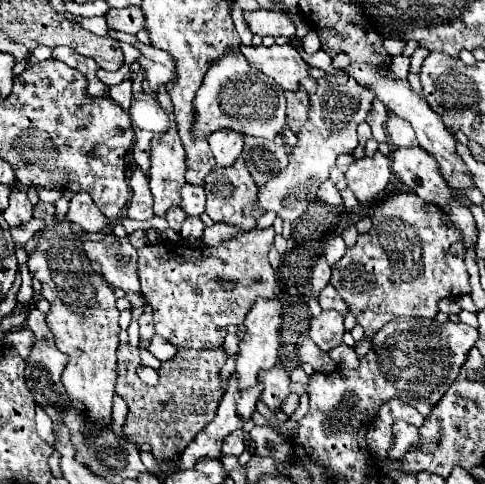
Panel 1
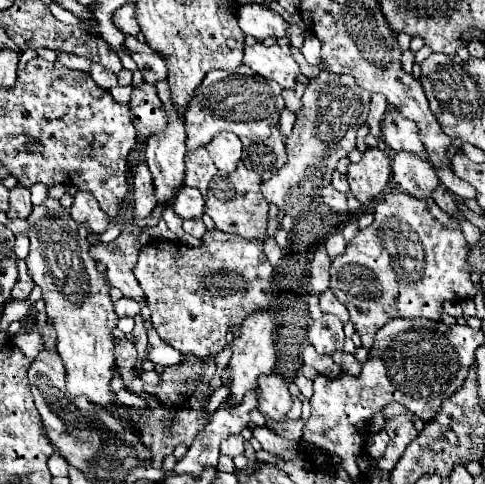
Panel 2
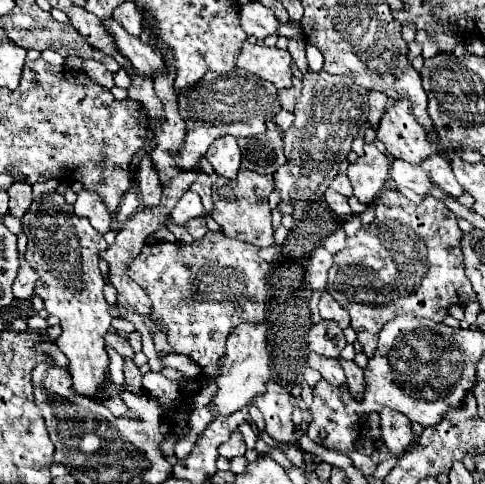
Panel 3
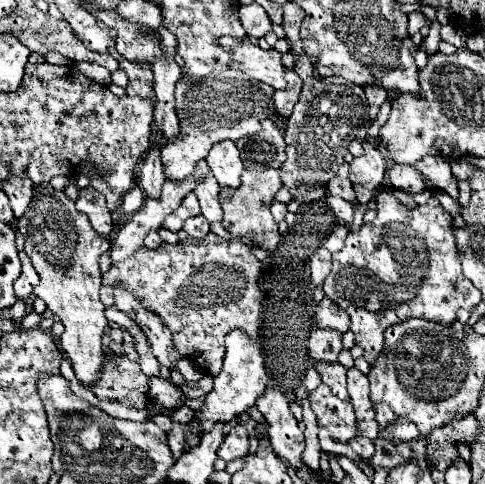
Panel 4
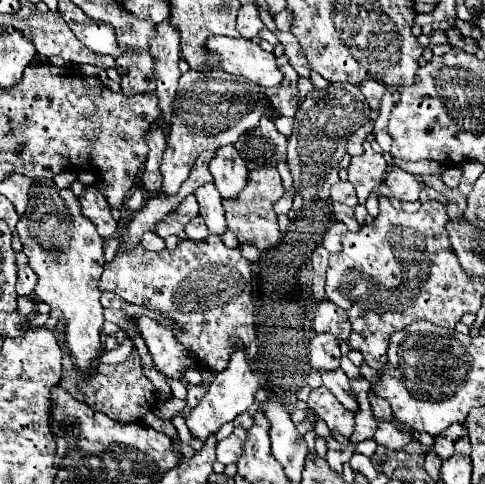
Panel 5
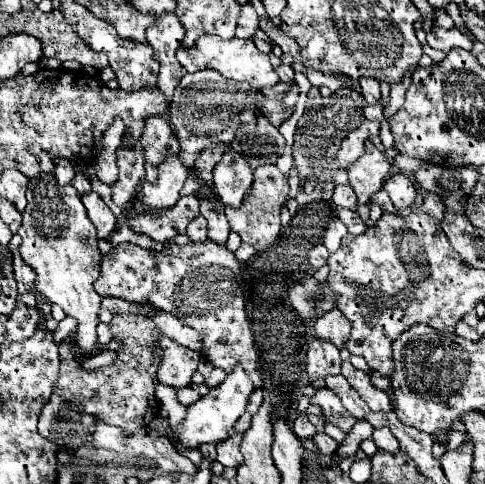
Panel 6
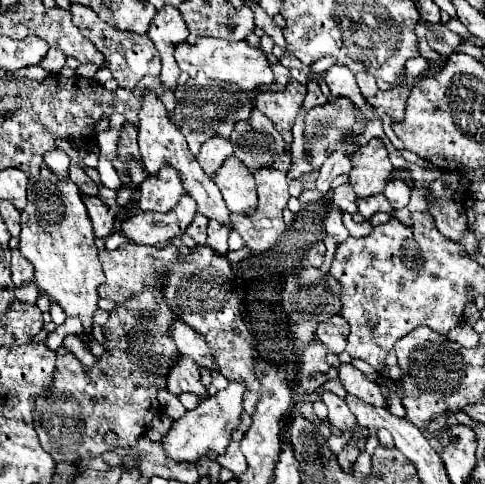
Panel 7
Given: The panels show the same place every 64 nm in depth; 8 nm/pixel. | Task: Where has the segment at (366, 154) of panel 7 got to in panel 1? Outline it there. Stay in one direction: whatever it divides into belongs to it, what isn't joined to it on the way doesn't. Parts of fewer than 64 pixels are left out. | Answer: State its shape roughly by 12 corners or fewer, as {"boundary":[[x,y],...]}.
{"boundary":[[380,152],[352,162],[348,188],[372,200],[390,180],[390,158]]}

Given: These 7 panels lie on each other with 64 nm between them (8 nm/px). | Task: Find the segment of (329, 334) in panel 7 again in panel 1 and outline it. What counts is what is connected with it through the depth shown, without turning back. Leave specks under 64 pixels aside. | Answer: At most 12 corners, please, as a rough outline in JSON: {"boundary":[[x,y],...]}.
{"boundary":[[332,284],[320,292],[318,300],[324,310],[348,314],[344,300]]}

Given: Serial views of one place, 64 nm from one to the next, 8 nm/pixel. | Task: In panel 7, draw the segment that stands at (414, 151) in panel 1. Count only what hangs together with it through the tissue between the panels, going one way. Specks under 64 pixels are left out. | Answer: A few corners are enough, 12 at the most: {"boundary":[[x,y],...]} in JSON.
{"boundary":[[388,180],[384,196],[394,210],[408,206],[410,188]]}

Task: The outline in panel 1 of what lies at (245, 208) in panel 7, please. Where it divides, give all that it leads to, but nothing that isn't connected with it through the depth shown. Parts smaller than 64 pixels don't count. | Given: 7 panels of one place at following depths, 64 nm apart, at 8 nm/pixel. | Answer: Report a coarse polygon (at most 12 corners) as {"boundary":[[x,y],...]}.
{"boundary":[[218,130],[208,136],[216,166],[232,166],[244,134]]}

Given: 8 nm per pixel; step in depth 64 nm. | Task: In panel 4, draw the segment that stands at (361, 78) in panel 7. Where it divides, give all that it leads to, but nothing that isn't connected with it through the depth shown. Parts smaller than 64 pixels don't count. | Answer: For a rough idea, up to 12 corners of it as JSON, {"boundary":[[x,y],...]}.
{"boundary":[[364,86],[370,118],[376,120],[388,92],[380,86]]}

